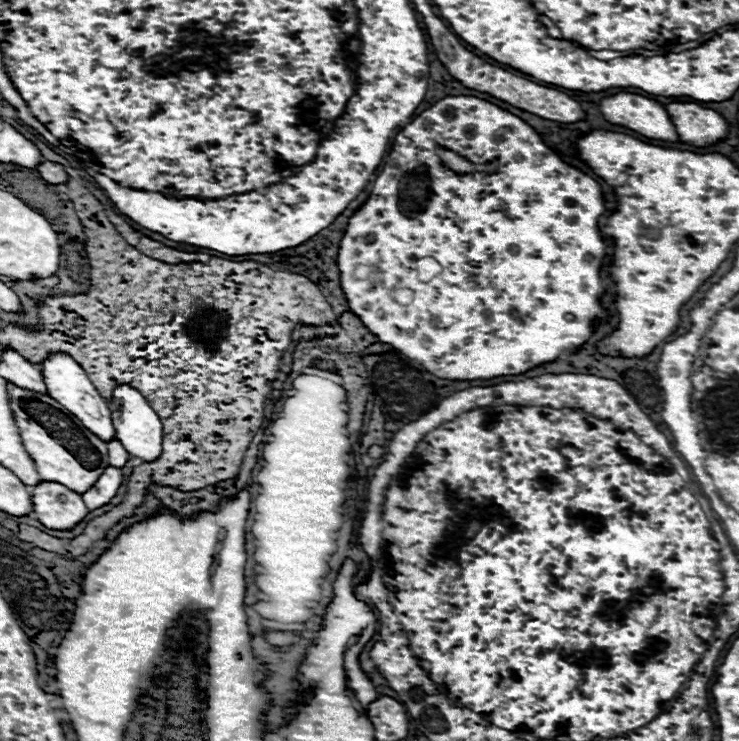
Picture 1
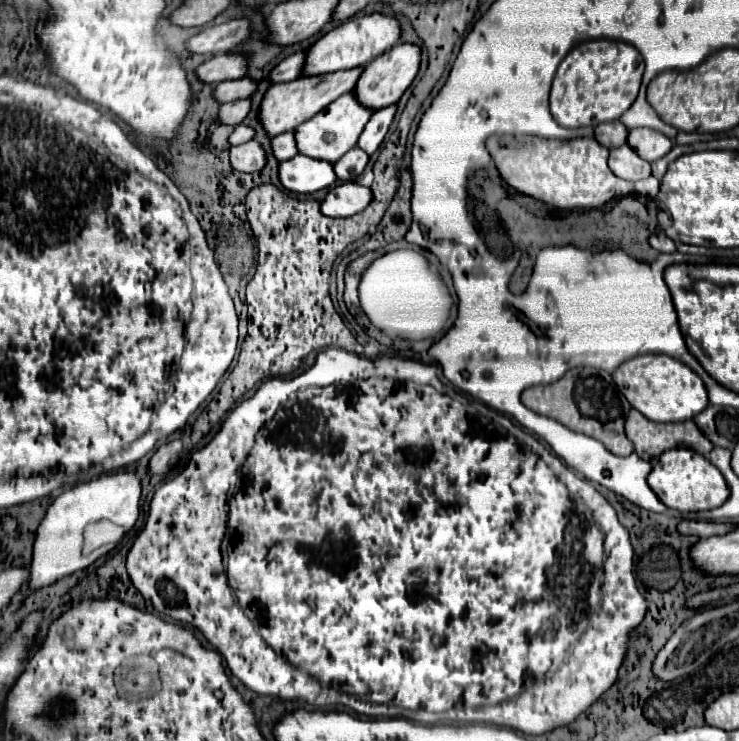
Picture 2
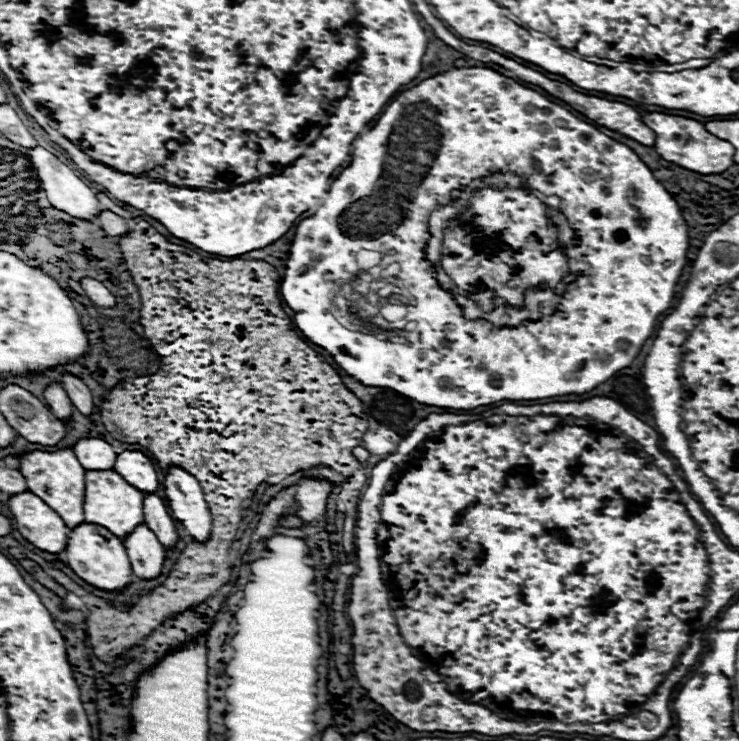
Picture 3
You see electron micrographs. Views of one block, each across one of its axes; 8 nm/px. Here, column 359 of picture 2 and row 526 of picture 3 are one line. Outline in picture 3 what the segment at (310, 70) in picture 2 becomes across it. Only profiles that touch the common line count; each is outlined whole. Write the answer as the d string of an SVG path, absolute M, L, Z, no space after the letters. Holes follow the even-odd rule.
M22 492L12 496L8 506L16 520L16 530L30 544L50 554L62 554L66 550L70 530L64 520L46 502L42 502L42 498L32 492ZM60 528L64 530L62 534Z

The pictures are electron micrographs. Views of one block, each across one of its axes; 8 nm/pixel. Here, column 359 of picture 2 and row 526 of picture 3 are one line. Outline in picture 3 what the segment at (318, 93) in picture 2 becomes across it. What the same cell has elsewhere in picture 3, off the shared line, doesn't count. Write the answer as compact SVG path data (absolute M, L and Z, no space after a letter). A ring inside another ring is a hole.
M58 448L54 452L28 452L22 458L20 472L26 478L26 484L32 494L38 494L50 508L54 508L68 528L80 526L86 522L84 518L84 494L86 494L86 478L84 468L78 462L76 454L68 448Z

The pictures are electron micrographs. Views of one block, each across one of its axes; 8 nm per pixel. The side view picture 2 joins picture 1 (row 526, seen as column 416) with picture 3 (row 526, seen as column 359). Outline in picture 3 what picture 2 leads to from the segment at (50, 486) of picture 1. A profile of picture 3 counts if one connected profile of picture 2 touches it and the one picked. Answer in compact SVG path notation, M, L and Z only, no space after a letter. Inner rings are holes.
M80 524L78 528L74 528L68 536L68 546L66 546L66 564L74 570L74 574L78 574L84 582L106 590L106 592L120 592L124 590L130 582L132 582L132 566L126 554L124 544L110 534L110 530L96 526L96 524Z

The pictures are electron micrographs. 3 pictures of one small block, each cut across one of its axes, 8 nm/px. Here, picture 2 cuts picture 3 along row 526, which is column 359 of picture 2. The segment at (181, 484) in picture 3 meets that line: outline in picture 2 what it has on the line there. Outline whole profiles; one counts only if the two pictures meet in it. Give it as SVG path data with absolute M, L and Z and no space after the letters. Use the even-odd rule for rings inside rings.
M356 182L336 184L320 204L320 212L330 218L346 218L354 216L370 204L370 188L360 186Z

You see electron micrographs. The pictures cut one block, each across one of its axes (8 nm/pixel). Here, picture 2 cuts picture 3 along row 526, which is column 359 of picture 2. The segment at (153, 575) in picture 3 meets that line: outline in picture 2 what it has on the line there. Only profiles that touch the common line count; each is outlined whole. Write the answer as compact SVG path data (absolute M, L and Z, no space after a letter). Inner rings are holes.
M388 106L388 108L382 108L378 112L374 112L368 120L368 124L364 126L360 138L358 138L358 148L362 148L368 156L374 154L380 146L380 142L384 140L386 132L388 132L388 126L394 118L394 112L396 112L396 106Z

